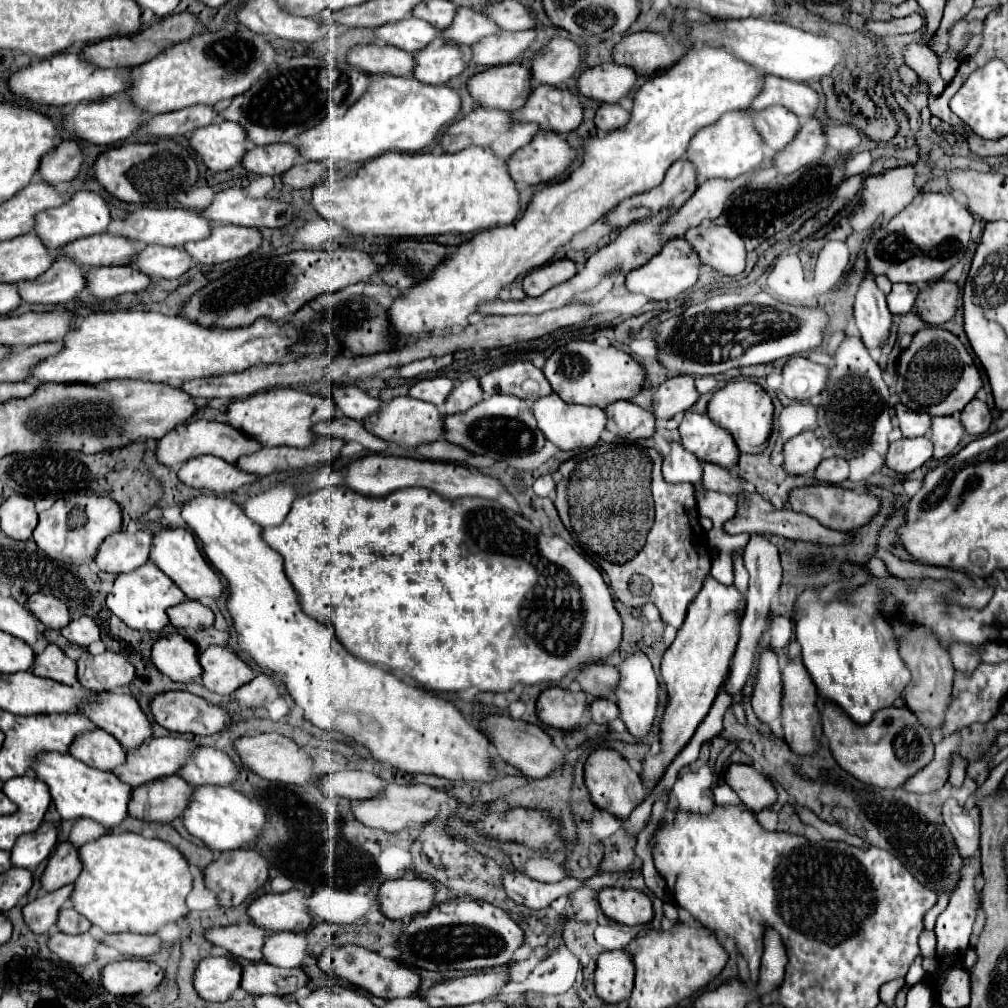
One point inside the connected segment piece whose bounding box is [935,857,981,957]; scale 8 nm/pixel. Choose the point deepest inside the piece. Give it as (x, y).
(953, 928)

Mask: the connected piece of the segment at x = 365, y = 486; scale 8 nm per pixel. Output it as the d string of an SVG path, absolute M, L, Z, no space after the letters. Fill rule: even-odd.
M365 455L363 459L357 459L349 465L345 485L351 487L357 493L371 495L371 497L383 497L389 495L401 487L425 487L433 489L435 493L441 493L445 499L461 499L461 497L483 497L483 499L497 499L505 487L499 479L483 475L479 471L465 469L461 463L447 463L447 461L425 461L425 459L413 459L413 457L385 457L385 455Z

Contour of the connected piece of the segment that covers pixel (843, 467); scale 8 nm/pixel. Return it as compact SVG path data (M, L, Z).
M841 457L823 459L821 465L815 469L815 479L823 483L831 483L831 485L845 481L847 475L849 475L849 463Z

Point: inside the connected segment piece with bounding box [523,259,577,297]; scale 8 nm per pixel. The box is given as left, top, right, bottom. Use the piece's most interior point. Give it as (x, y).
(542, 279)

